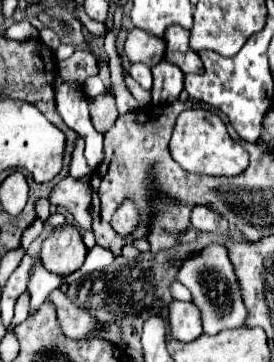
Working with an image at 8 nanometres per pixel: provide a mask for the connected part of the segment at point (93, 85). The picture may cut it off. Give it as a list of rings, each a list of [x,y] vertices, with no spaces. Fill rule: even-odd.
[[[88,77],[84,81],[84,93],[92,99],[92,97],[98,97],[98,95],[104,95],[108,91],[108,87],[100,81],[100,77]]]

